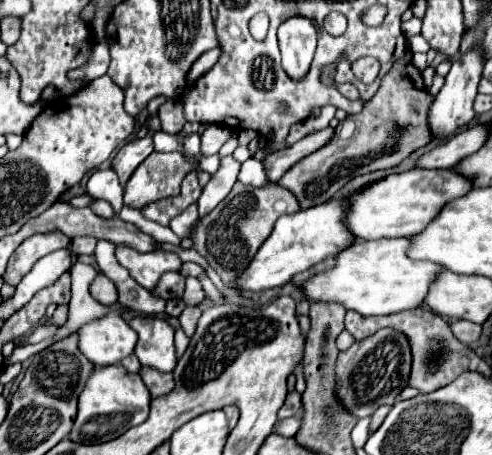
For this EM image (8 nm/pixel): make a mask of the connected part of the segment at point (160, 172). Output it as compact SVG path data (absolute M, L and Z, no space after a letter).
M151 152L151 156L147 156L139 168L133 172L133 176L129 178L127 186L125 186L125 194L123 194L123 204L129 206L129 208L145 208L147 204L151 202L157 202L161 198L169 198L169 196L175 196L179 194L179 186L183 182L183 178L189 174L189 172L197 172L199 184L202 188L210 180L211 175L204 172L199 168L199 164L195 162L189 162L185 160L183 154L177 154L177 152Z

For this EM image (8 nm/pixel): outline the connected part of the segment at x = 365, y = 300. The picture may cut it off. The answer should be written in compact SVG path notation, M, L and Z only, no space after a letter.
M409 238L355 240L355 244L337 254L333 268L313 274L299 288L309 302L337 302L345 310L355 310L361 316L383 316L417 308L423 304L435 274L443 268L407 258L407 248Z

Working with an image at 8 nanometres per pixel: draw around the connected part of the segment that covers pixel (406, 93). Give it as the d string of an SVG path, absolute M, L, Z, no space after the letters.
M411 56L397 60L397 64L393 64L393 68L383 76L375 96L365 102L365 108L339 122L335 126L333 140L329 140L325 148L319 148L317 152L305 156L305 160L293 164L293 168L289 168L277 184L291 190L301 208L311 208L329 202L335 192L355 176L401 164L409 154L433 140L433 132L429 132L427 124L431 102L433 96L427 92L421 72L413 66Z

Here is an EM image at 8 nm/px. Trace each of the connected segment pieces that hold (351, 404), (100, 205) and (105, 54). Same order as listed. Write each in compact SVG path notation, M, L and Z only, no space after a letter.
M381 328L377 334L355 342L349 350L337 356L337 400L345 404L347 412L357 418L371 416L379 406L393 406L407 386L411 372L409 340L403 332Z
M93 198L91 200L91 204L89 204L89 208L97 214L97 216L101 216L101 218L113 218L113 208L111 208L111 204L109 202L105 202L105 200L97 200L97 198Z
M97 36L97 44L93 44L93 52L89 54L89 64L85 68L79 68L79 80L93 80L97 76L103 76L109 68L109 44L103 36Z

